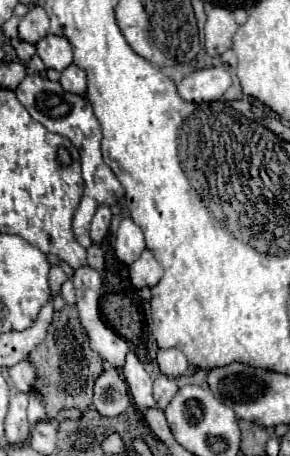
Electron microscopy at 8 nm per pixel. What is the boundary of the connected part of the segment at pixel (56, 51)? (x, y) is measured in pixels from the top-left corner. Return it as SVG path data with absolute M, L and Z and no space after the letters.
M48 34L46 38L42 38L36 44L36 52L40 54L46 68L54 68L54 70L62 72L64 68L68 68L72 64L72 46L62 36Z

